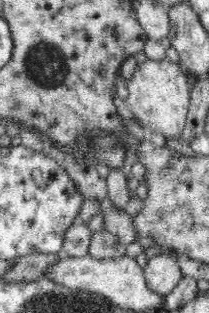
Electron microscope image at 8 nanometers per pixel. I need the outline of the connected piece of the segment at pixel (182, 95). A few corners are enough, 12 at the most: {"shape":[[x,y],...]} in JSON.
{"shape":[[149,59],[126,83],[147,132],[179,138],[191,101],[181,65]]}

